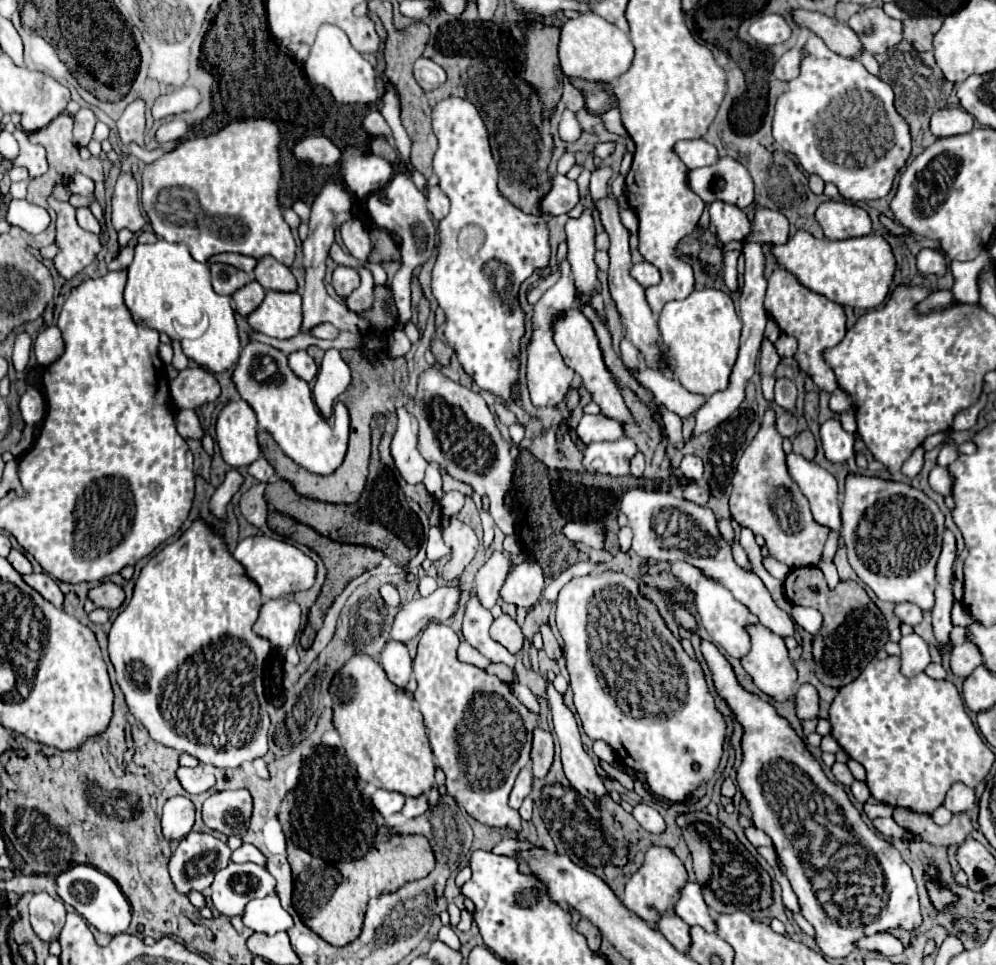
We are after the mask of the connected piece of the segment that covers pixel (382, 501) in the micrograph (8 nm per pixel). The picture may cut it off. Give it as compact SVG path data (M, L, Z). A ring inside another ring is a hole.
M382 415L372 419L370 427L372 427L372 455L374 457L372 457L372 463L370 463L366 489L364 489L362 497L356 503L352 503L352 505L334 505L334 503L322 503L322 501L316 501L316 499L302 497L284 479L278 479L276 483L270 483L266 487L266 501L272 503L280 513L290 515L290 517L294 517L296 521L300 521L304 525L310 525L312 529L320 531L322 535L326 535L334 541L376 547L376 549L384 551L384 555L390 557L394 565L404 567L404 565L408 565L410 555L414 557L418 553L424 535L422 535L420 519L408 507L406 497L404 497L402 489L398 487L392 469L388 469L378 457L378 443L380 443L384 425L386 425L386 419ZM380 523L384 523L384 525L380 525ZM392 531L396 531L396 535Z

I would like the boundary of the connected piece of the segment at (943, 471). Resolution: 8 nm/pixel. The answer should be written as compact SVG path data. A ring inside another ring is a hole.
M936 465L932 471L930 471L930 477L928 477L928 483L930 487L940 493L940 495L948 495L952 491L952 477L948 473L946 467L940 467Z

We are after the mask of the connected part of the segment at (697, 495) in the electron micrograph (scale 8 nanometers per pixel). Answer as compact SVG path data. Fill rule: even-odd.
M688 483L688 485L684 487L684 499L692 501L692 503L696 503L696 505L706 505L708 497L710 497L708 489L704 489L704 487L696 485L696 483Z

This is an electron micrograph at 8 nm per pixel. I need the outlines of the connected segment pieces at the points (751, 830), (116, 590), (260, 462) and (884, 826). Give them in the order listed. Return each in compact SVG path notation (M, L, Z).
M746 827L746 829L744 829L744 835L748 837L748 841L750 841L754 847L760 847L760 845L774 847L774 845L772 845L772 839L768 839L768 835L764 835L764 831L760 831L760 829L756 829L756 827Z
M104 581L100 583L98 587L90 589L88 597L92 599L92 603L96 607L102 607L102 609L118 609L124 601L124 591L120 585L112 583L112 581Z
M260 457L260 459L256 459L256 461L248 467L248 473L250 473L252 477L256 477L258 481L268 481L268 479L274 475L274 469L272 469L272 465L270 465L264 457Z
M892 817L890 819L872 819L872 825L886 837L898 837L898 839L916 839L910 831L904 831L904 827L900 827Z

